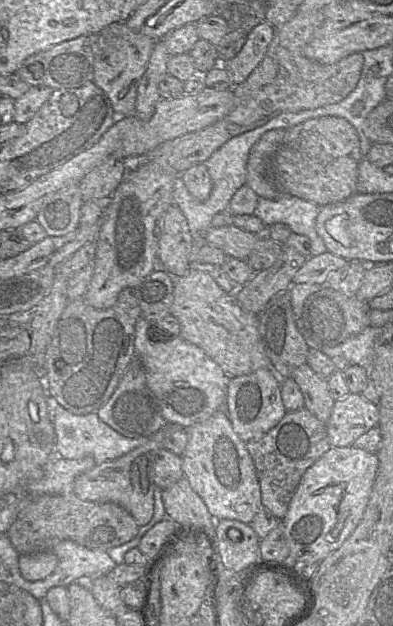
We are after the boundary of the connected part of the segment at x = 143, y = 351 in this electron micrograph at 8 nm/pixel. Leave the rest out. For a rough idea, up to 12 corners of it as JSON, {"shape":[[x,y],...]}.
{"shape":[[142,316],[136,358],[167,424],[222,409],[230,379]]}

